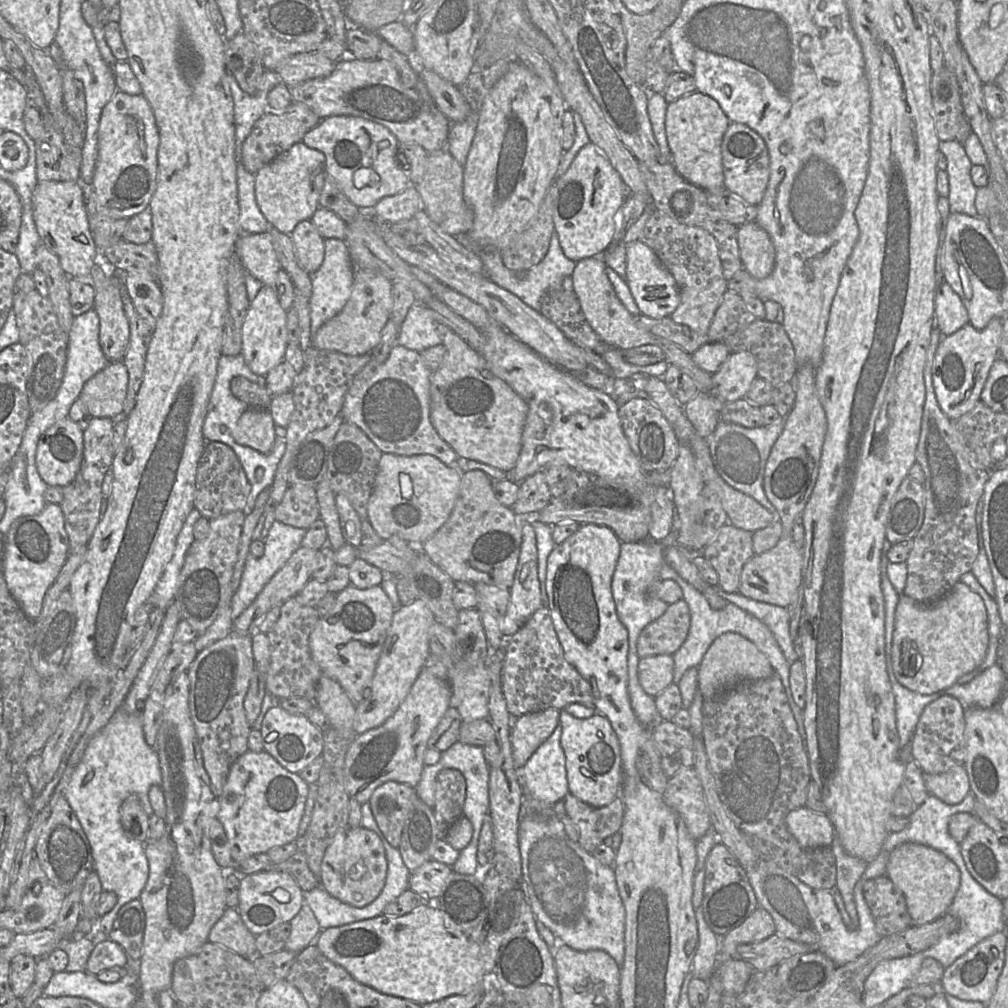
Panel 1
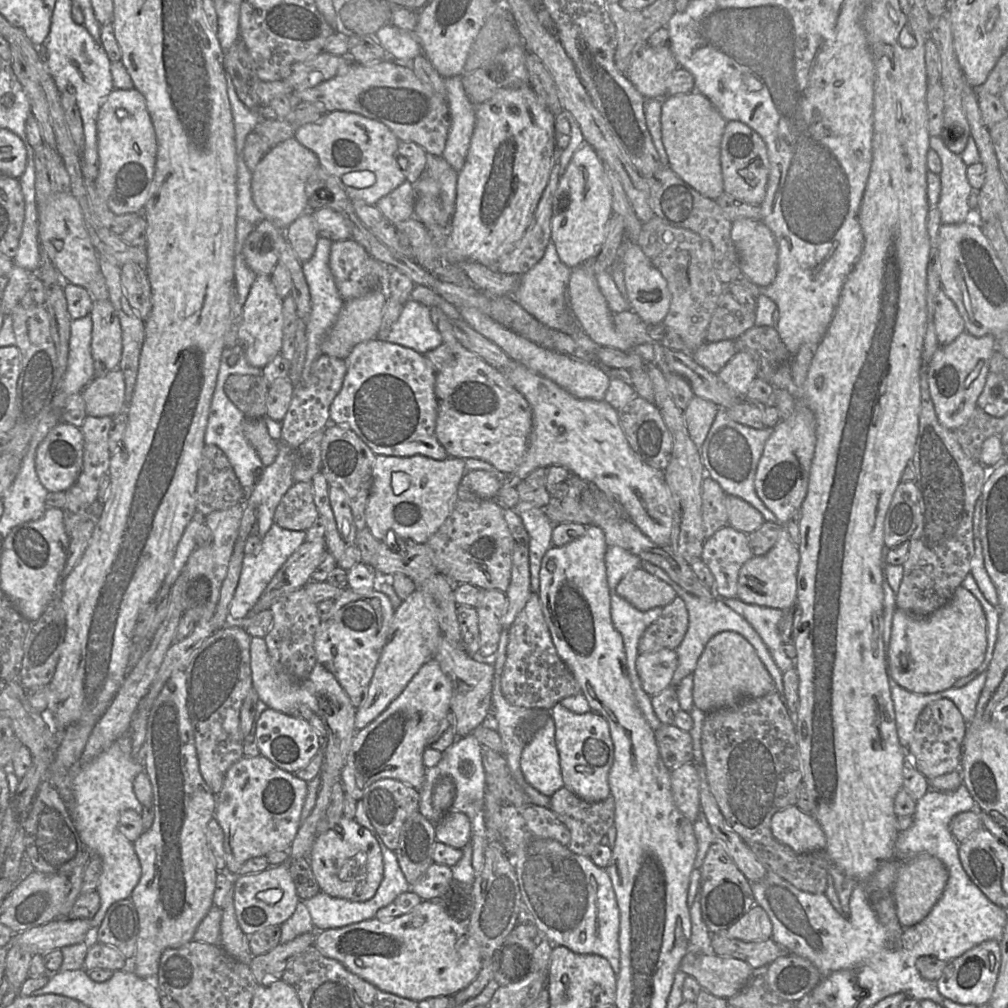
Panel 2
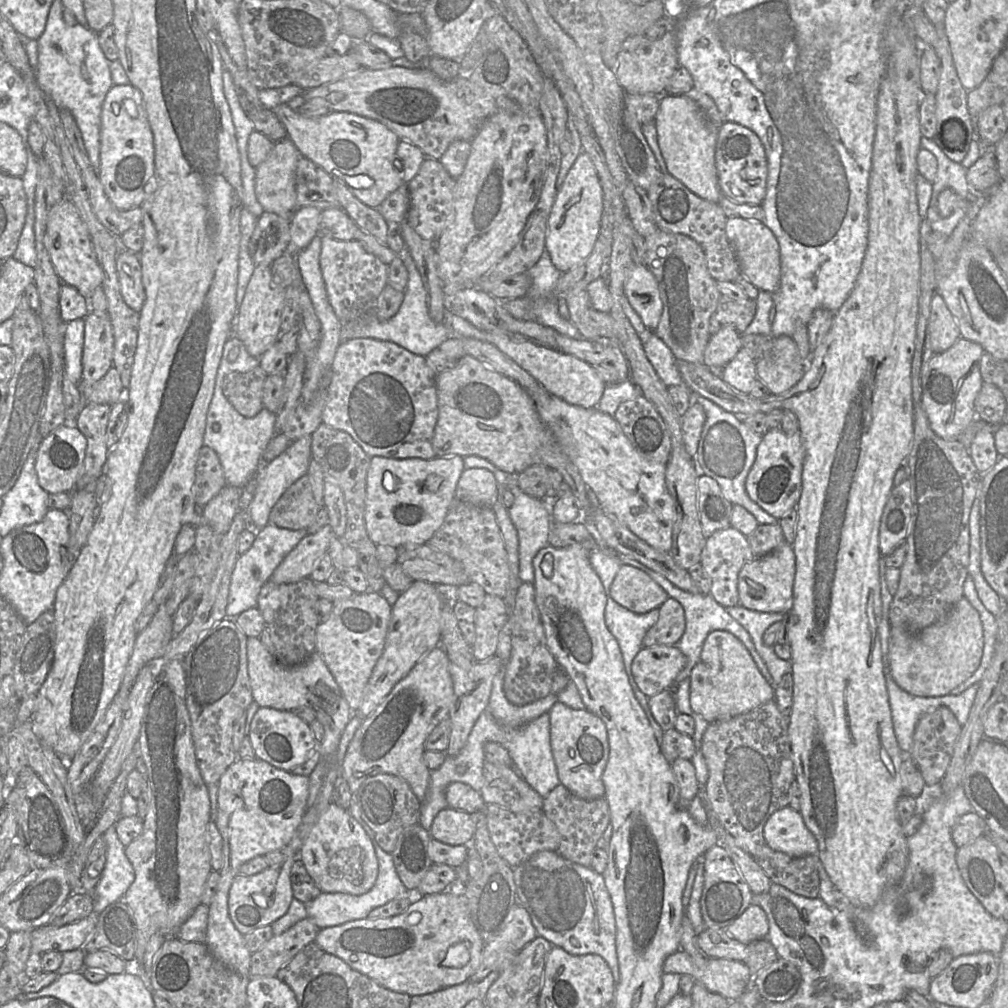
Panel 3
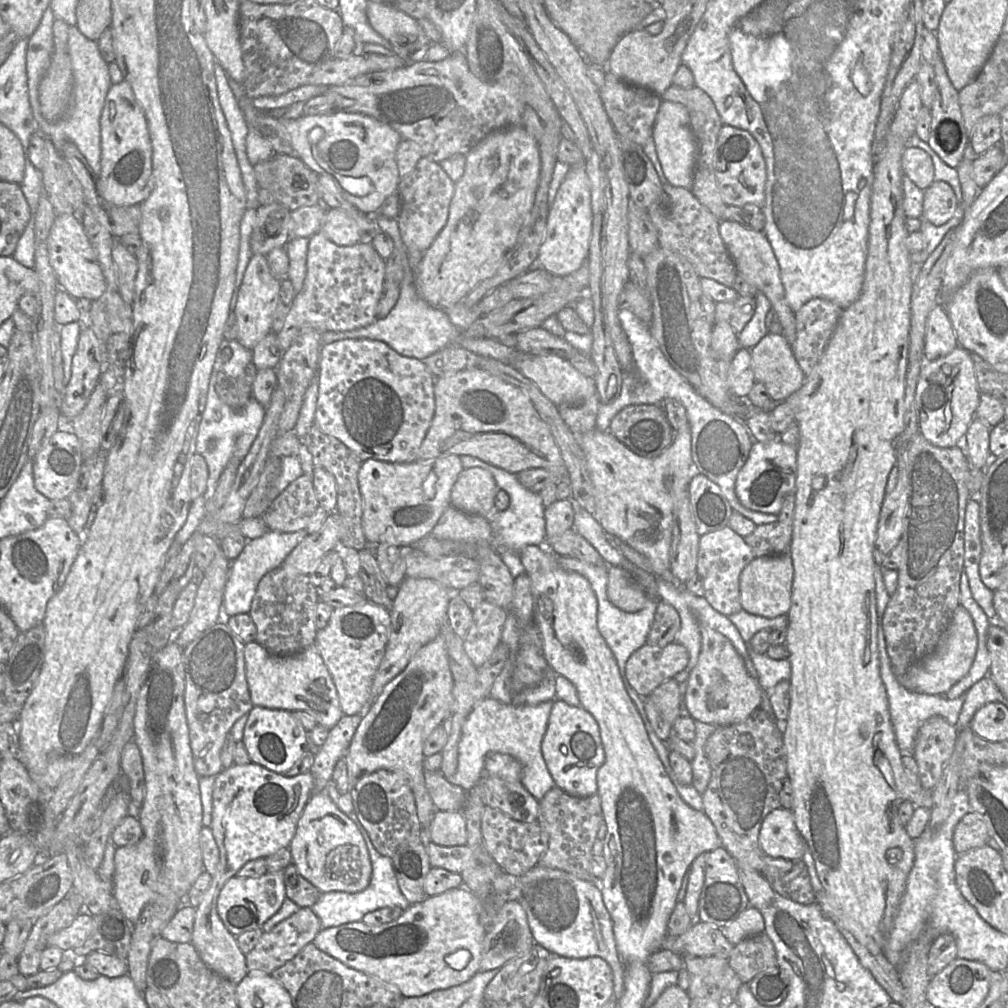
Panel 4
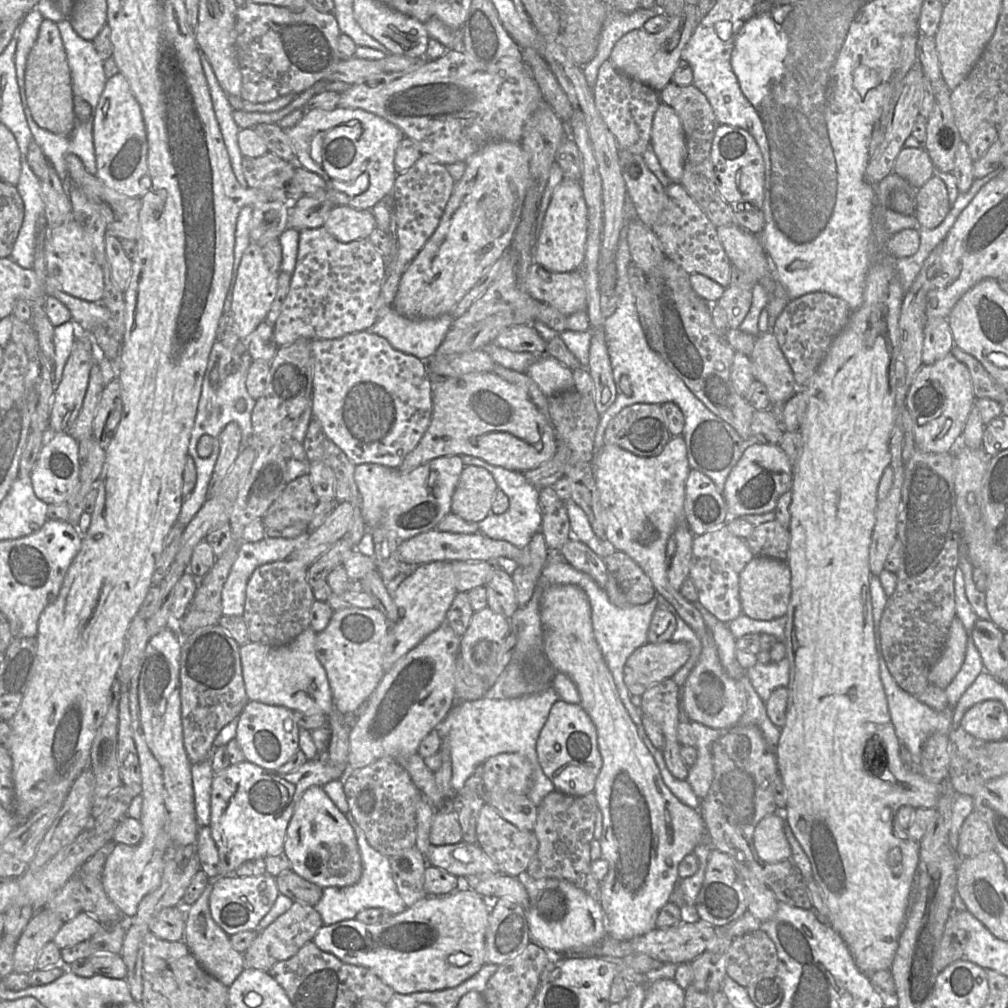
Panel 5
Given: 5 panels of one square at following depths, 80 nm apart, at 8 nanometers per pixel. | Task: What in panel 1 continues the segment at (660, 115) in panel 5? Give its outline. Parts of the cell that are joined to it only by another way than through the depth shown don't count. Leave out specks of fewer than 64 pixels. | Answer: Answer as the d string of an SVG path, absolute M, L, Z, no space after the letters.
M699 91L668 104L665 130L671 161L677 173L688 183L703 190L725 188L721 143L730 123L717 101Z

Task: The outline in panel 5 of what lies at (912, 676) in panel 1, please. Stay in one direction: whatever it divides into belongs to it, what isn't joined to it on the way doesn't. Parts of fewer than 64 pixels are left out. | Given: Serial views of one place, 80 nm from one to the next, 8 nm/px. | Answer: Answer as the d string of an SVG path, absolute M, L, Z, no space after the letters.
M954 617L948 631L943 652L940 658L938 659L938 661L935 663L935 665L932 667L932 669L929 672L928 679L931 684L940 687L942 689L946 689L949 686L949 684L955 678L955 676L960 671L963 665L968 639L969 639L969 635L966 629L964 628L961 620L958 617Z

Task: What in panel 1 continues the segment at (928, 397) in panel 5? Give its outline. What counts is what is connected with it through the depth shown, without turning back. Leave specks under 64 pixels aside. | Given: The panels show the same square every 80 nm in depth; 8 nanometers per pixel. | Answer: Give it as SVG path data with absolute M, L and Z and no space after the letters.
M1002 318L992 319L986 328L975 329L969 322L957 332L944 336L936 351L932 369L933 388L941 410L951 420L971 411L980 396L990 369L999 357Z

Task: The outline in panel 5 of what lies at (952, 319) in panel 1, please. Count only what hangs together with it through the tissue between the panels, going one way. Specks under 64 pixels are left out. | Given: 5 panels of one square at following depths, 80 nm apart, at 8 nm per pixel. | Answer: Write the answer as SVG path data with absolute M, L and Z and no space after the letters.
M947 318L929 319L924 328L923 365L931 365L950 353L954 339Z

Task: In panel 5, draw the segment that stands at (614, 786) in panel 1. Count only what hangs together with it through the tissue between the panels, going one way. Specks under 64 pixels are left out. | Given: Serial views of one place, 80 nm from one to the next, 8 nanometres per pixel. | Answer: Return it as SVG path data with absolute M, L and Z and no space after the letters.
M559 699L552 705L537 740L536 751L543 772L557 791L571 796L593 793L603 759L599 751L596 727L580 704Z

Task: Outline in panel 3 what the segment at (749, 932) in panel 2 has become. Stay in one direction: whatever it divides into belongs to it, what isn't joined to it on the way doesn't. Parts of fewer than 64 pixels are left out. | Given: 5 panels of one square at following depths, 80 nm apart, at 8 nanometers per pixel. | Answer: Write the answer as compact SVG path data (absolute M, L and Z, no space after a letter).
M750 904L747 909L725 928L729 937L743 943L767 938L769 923L765 911L756 904Z

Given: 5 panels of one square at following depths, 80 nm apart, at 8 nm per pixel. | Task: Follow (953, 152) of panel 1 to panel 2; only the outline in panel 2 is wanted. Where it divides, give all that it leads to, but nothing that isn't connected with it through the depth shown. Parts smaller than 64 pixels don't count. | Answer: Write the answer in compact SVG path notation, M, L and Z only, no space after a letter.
M930 136L929 147L939 155L942 163L941 192L937 204L941 222L964 223L970 211L968 198L972 192L967 179L968 166L960 155L954 154L945 146L940 137Z

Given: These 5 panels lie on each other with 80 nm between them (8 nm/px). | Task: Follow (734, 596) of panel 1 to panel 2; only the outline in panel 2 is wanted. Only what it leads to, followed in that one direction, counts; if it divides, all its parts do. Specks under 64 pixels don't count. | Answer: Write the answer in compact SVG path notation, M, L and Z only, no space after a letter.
M738 597L718 598L721 598L729 608L741 615L756 630L783 674L794 667L794 660L790 659L783 650L783 642L777 628L782 617L781 609L748 604Z

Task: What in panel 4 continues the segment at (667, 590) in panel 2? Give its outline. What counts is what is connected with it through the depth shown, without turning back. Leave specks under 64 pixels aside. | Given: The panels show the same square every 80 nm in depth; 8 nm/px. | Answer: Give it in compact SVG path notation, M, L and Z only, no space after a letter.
M620 566L608 567L607 596L614 606L630 613L640 611L650 601L640 585Z

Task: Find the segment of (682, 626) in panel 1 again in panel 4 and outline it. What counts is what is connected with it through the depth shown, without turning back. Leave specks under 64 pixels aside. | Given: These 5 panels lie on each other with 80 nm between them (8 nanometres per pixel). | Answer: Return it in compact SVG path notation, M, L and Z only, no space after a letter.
M659 601L647 643L665 645L674 642L680 626L681 620L676 609L665 601Z

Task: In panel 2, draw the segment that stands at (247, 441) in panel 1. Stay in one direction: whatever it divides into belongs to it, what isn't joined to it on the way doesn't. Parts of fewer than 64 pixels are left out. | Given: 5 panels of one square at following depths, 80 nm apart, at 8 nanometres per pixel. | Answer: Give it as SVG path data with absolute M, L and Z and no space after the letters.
M245 418L242 431L248 443L257 451L262 463L265 466L273 463L278 455L280 442L269 435L264 418Z

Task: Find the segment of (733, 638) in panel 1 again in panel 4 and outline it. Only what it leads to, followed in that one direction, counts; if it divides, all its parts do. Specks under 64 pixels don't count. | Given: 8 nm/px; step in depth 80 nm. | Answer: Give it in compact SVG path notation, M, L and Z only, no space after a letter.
M702 627L698 662L687 679L685 694L690 717L714 726L742 723L761 708L764 693L758 680L747 672L731 641L710 627Z

